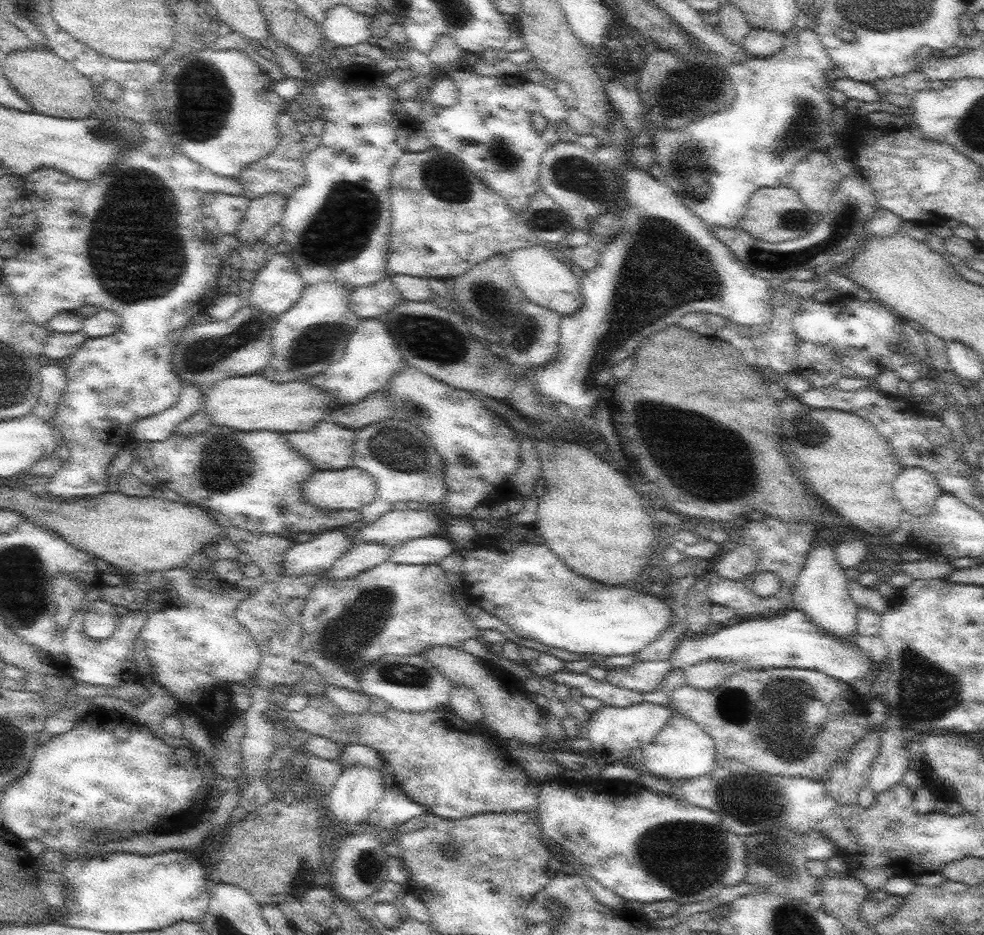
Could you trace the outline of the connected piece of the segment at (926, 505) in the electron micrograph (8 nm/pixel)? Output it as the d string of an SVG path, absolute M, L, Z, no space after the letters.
M905 468L893 482L893 494L905 512L919 518L935 510L935 502L943 494L943 488L933 472Z

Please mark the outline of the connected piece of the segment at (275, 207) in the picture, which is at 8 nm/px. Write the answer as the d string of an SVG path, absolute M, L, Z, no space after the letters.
M279 192L251 200L247 212L241 218L239 230L235 232L239 244L255 244L261 238L265 238L269 228L281 222L285 204L287 198Z

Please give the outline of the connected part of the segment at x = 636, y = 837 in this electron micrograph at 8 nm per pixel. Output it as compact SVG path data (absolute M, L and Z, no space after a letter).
M559 776L555 780L547 780L547 782L537 782L537 788L539 788L539 810L535 812L539 816L539 826L543 830L543 836L547 842L555 842L559 844L563 850L567 850L575 860L579 860L579 864L591 874L591 878L595 878L595 882L599 882L603 888L615 892L617 896L623 898L623 902L639 902L639 904L649 904L649 902L661 902L661 900L675 900L679 906L685 906L685 904L695 904L695 902L703 902L703 900L709 900L711 896L719 894L723 888L729 888L729 886L737 886L745 880L745 862L747 862L747 856L745 856L745 846L743 846L743 840L731 832L723 820L719 818L719 814L711 812L711 810L705 810L705 808L699 808L699 806L693 806L685 800L675 800L671 798L671 794L661 794L661 792L653 792L637 782L623 782L621 780L573 780L573 778L567 778L567 776Z

